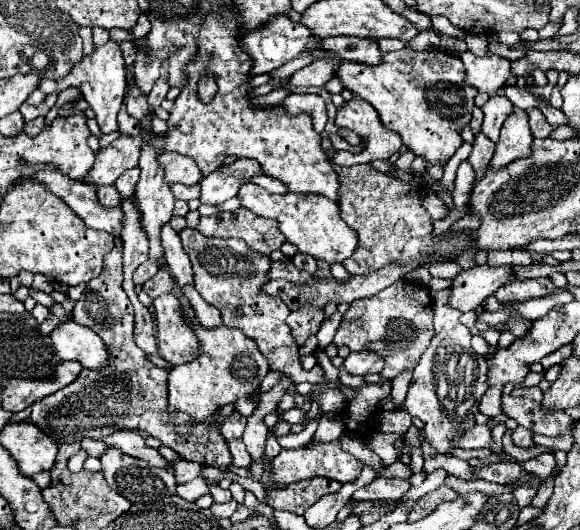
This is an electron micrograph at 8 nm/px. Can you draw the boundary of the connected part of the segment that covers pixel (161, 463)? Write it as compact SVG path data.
M113 431L111 435L103 437L103 441L105 441L105 445L107 445L107 447L115 447L115 449L119 449L119 451L123 451L123 453L131 455L131 457L145 459L147 463L151 463L151 465L155 465L155 467L163 467L163 469L169 469L169 471L173 471L173 469L169 467L169 463L167 463L167 461L165 461L165 459L159 455L159 451L157 451L157 449L145 447L145 441L143 441L143 437L141 437L137 431Z

